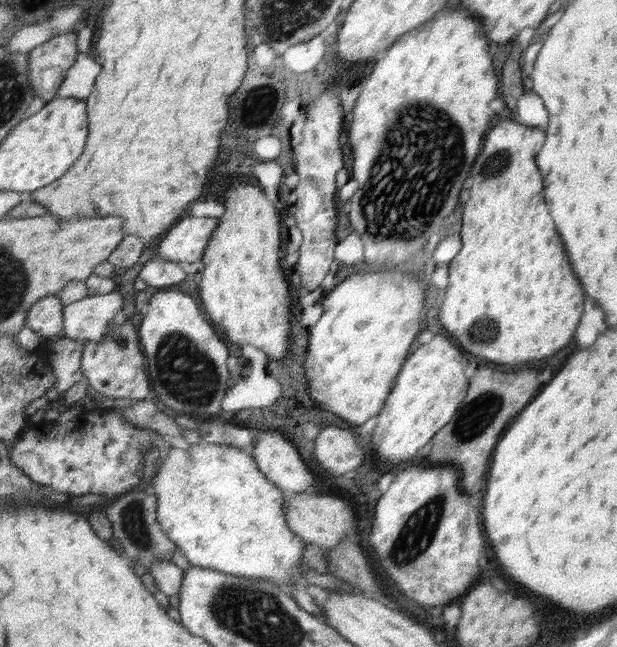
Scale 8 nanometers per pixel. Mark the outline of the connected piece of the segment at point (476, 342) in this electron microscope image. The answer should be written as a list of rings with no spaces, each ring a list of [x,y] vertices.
[[[510,118],[500,120],[488,132],[484,148],[470,172],[474,184],[462,210],[462,248],[448,266],[448,286],[442,290],[434,311],[440,325],[452,334],[452,338],[456,338],[466,352],[472,352],[472,356],[484,358],[487,364],[498,362],[518,366],[528,360],[532,362],[556,354],[556,350],[566,346],[575,336],[574,330],[582,316],[584,288],[572,272],[566,246],[560,240],[548,210],[534,212],[530,208],[532,198],[540,196],[544,190],[544,178],[536,166],[536,154],[544,140],[544,130],[524,126]]]

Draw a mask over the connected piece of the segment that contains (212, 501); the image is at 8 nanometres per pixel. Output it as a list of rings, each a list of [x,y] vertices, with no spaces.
[[[200,442],[190,444],[188,449],[170,448],[163,462],[160,462],[155,477],[151,480],[156,495],[156,520],[162,531],[175,546],[182,550],[191,564],[218,570],[238,578],[268,580],[285,592],[300,578],[304,539],[290,530],[284,513],[284,496],[279,486],[270,482],[256,466],[248,451],[222,444]]]

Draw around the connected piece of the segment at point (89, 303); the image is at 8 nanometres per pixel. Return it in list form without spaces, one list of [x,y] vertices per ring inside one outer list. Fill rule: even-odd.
[[[118,292],[88,295],[63,306],[63,334],[81,345],[102,342],[110,332],[110,322],[122,313],[124,296]]]

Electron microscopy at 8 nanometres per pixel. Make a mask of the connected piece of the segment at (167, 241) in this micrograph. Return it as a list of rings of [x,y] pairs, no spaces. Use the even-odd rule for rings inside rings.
[[[188,214],[180,218],[158,240],[158,256],[177,263],[200,260],[216,226],[218,218],[210,216],[194,217]]]

